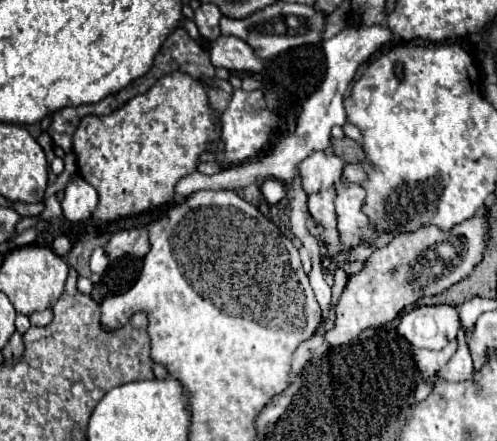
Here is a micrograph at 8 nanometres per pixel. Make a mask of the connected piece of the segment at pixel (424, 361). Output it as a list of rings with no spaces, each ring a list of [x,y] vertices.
[[[457,339],[450,341],[442,351],[428,351],[428,349],[416,349],[414,357],[418,359],[418,367],[424,371],[424,377],[434,375],[440,367],[448,363],[448,359],[454,355],[457,348]]]

